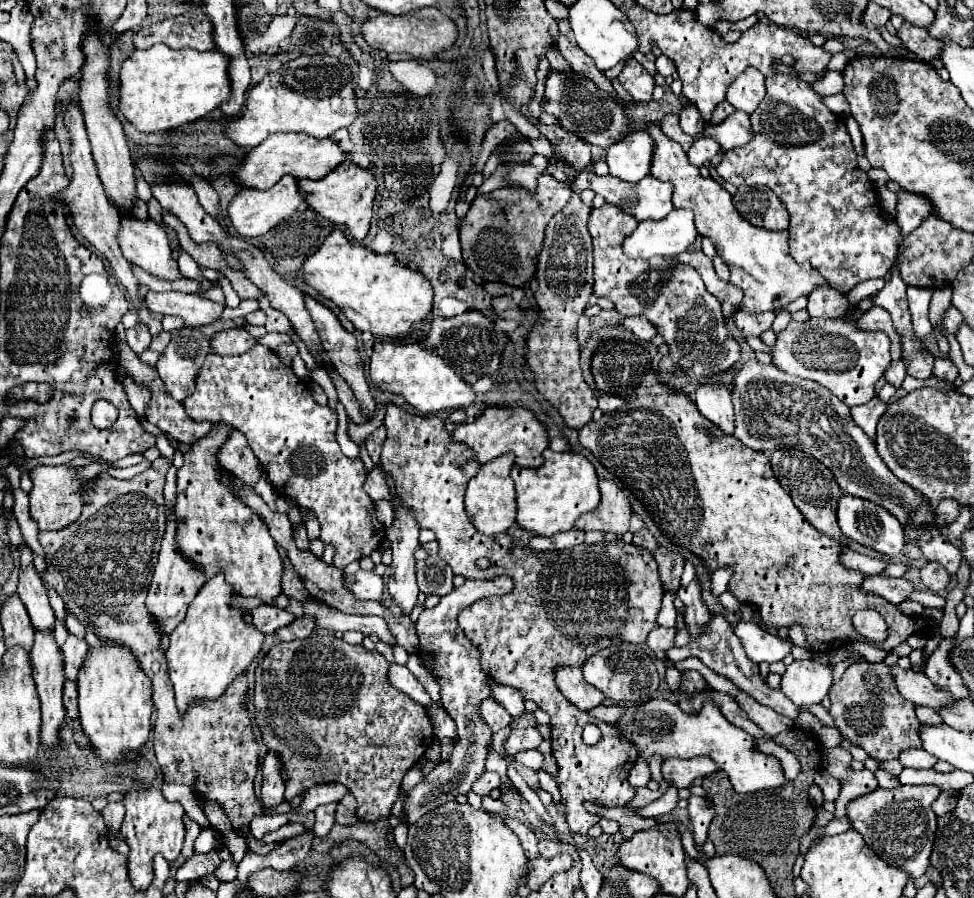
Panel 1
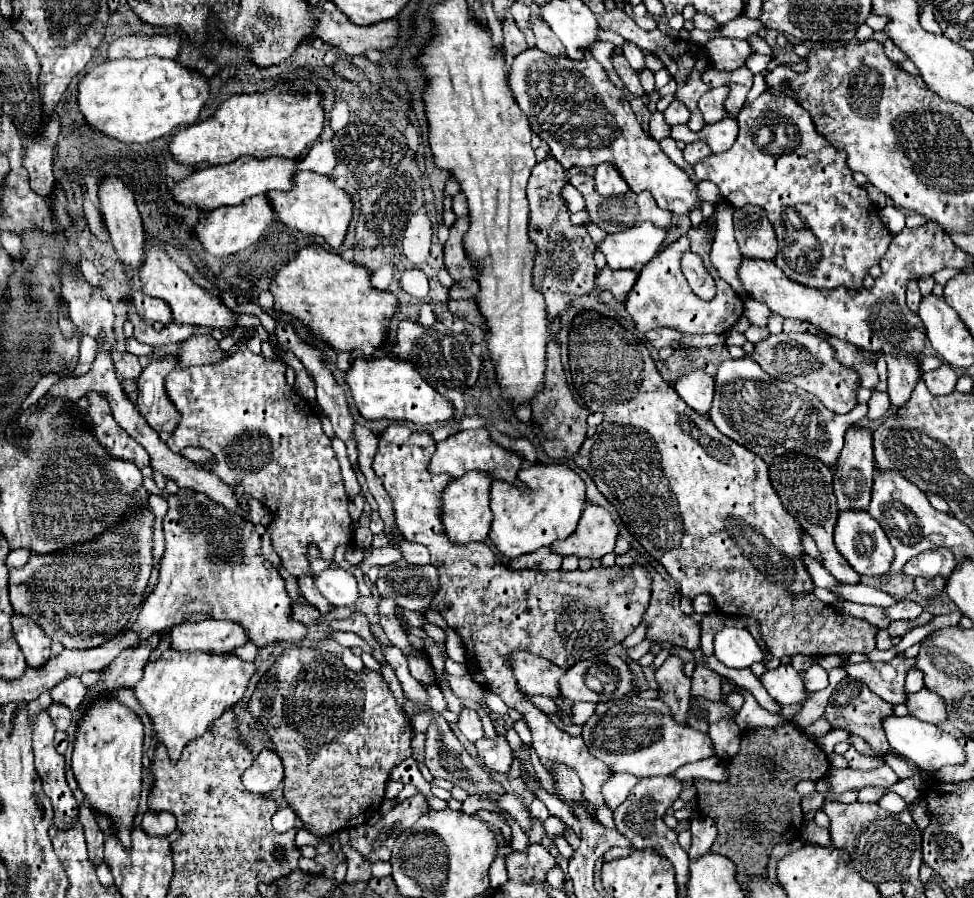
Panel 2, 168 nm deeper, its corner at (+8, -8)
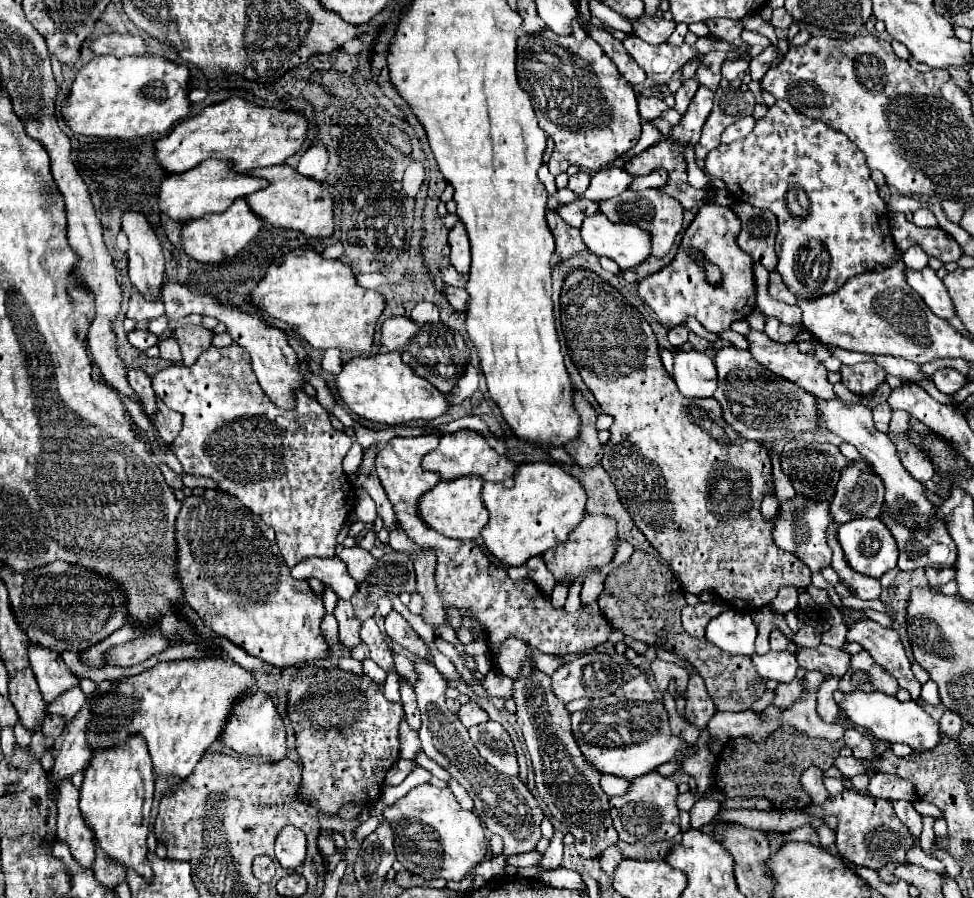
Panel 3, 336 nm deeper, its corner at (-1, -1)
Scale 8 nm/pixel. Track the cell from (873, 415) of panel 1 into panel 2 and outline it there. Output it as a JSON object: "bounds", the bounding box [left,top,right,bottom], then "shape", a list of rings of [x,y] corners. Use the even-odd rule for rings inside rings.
{"bounds":[833,426,875,510],"shape":[[[849,426],[845,434],[845,448],[841,452],[839,464],[833,474],[833,488],[835,488],[839,510],[849,510],[849,508],[867,510],[871,498],[871,486],[873,486],[873,472],[875,472],[875,460],[871,448],[871,430],[861,426]]]}

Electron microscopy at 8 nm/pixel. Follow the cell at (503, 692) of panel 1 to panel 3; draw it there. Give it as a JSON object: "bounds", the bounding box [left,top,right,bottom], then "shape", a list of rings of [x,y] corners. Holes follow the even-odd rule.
{"bounds":[384,611,430,659],"shape":[[[392,611],[392,613],[386,617],[384,631],[386,631],[386,635],[388,635],[394,643],[402,645],[402,647],[408,649],[410,653],[414,653],[414,655],[418,655],[418,657],[422,657],[422,659],[430,657],[430,651],[428,651],[428,647],[424,645],[424,641],[420,639],[420,635],[414,633],[414,629],[410,627],[410,623],[408,623],[398,611]]]}

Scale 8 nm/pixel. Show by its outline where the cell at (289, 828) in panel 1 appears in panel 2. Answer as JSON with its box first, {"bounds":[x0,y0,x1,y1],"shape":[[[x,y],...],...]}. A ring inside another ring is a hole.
{"bounds":[295,830,319,848],"shape":[[[299,830],[297,832],[297,838],[295,838],[295,844],[299,848],[303,848],[303,846],[317,846],[319,844],[319,838],[315,834],[311,834],[309,830]]]}

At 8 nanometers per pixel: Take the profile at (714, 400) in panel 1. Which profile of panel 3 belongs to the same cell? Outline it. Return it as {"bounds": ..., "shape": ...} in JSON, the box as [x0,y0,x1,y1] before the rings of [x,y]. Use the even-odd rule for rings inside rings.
{"bounds":[672,351,716,397],"shape":[[[676,351],[672,377],[684,397],[712,397],[716,391],[716,367],[700,351]]]}

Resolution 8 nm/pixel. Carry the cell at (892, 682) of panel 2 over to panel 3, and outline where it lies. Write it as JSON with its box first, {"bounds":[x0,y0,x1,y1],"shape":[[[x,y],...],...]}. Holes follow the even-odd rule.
{"bounds":[796,645,850,677],"shape":[[[820,645],[816,649],[800,649],[800,653],[796,655],[800,667],[804,667],[806,671],[822,671],[824,675],[834,675],[834,677],[842,677],[848,671],[848,663],[850,663],[850,655],[842,649],[834,649],[834,647],[826,647]]]}

